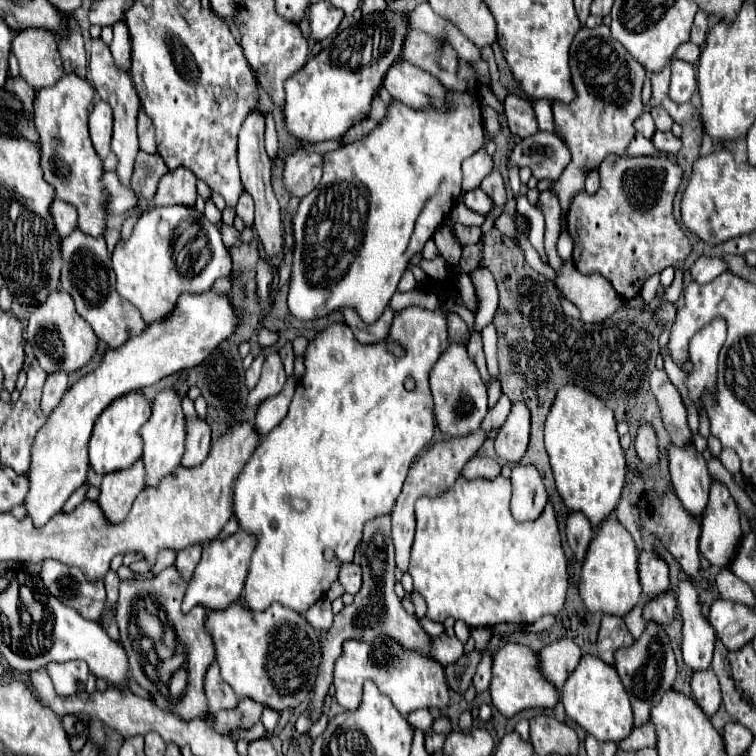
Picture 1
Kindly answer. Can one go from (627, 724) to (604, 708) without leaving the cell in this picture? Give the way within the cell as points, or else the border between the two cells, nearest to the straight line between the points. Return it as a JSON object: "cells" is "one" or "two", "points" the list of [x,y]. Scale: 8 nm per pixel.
{"cells":"one","points":[[616,714]]}

